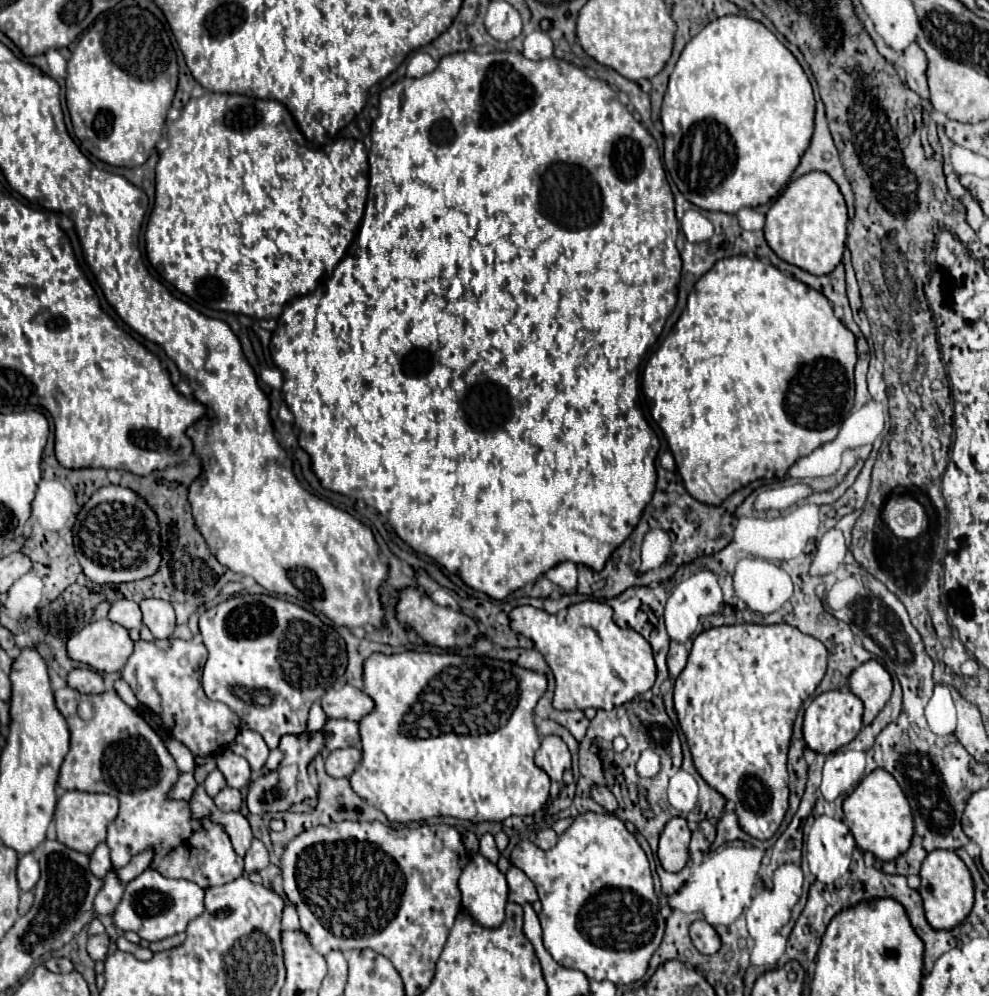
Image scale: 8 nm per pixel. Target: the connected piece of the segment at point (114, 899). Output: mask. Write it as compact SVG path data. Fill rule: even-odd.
M115 870L107 872L107 876L103 878L103 886L95 896L95 904L93 904L95 912L101 915L113 914L121 900L121 890L123 890L123 884L119 882Z

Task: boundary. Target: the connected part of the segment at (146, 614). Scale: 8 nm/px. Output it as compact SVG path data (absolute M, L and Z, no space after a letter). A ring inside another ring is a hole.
M145 598L141 600L143 624L151 630L155 638L169 638L175 628L175 612L171 602L159 598Z

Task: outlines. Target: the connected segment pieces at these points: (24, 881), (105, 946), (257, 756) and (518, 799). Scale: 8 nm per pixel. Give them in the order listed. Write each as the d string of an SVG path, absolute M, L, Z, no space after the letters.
M23 854L19 858L19 866L17 866L17 882L19 888L25 890L33 890L35 884L39 880L39 864L35 860L33 854Z
M99 934L99 936L91 936L87 942L87 952L93 960L105 960L109 950L109 938L107 934Z
M241 728L237 738L229 744L229 748L243 756L251 770L261 770L267 762L267 756L269 756L269 748L265 746L265 740L261 738L261 734L257 734L255 730L249 730L249 728Z
M405 650L401 654L385 656L385 654L371 654L363 664L363 692L375 702L373 712L361 718L359 732L361 732L361 746L363 758L357 770L351 776L353 792L369 802L371 806L379 808L389 822L411 822L411 820L427 820L433 816L453 816L471 822L487 822L487 820L505 820L509 816L527 816L543 810L549 800L549 776L535 766L533 758L541 746L537 728L533 724L533 710L539 698L547 690L545 674L527 670L517 666L515 662L483 658L483 656L459 656L459 654L429 654L429 652L413 652Z

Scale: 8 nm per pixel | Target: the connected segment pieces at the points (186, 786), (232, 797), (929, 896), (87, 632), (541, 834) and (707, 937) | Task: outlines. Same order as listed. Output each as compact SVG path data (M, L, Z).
M181 772L177 782L171 786L169 790L169 798L171 800L189 800L191 794L195 790L195 780L193 780L193 774L185 774Z
M225 786L213 800L215 800L217 808L219 808L219 810L225 810L225 812L229 812L229 810L239 810L241 804L243 804L241 792L235 790L235 788L229 788L229 786Z
M933 850L933 854L929 854L929 858L925 858L923 862L919 878L921 878L919 894L923 898L925 916L931 928L949 930L967 918L967 914L973 908L973 880L971 880L969 868L963 864L963 860L955 852Z
M107 618L87 624L67 642L67 654L71 660L87 664L101 674L119 672L131 652L133 642L129 632Z
M543 828L537 832L537 838L535 838L535 844L541 848L541 850L549 850L557 844L557 834L551 830L551 828Z
M695 920L689 928L691 942L701 954L715 954L721 948L721 940L713 926L709 926L705 920Z

